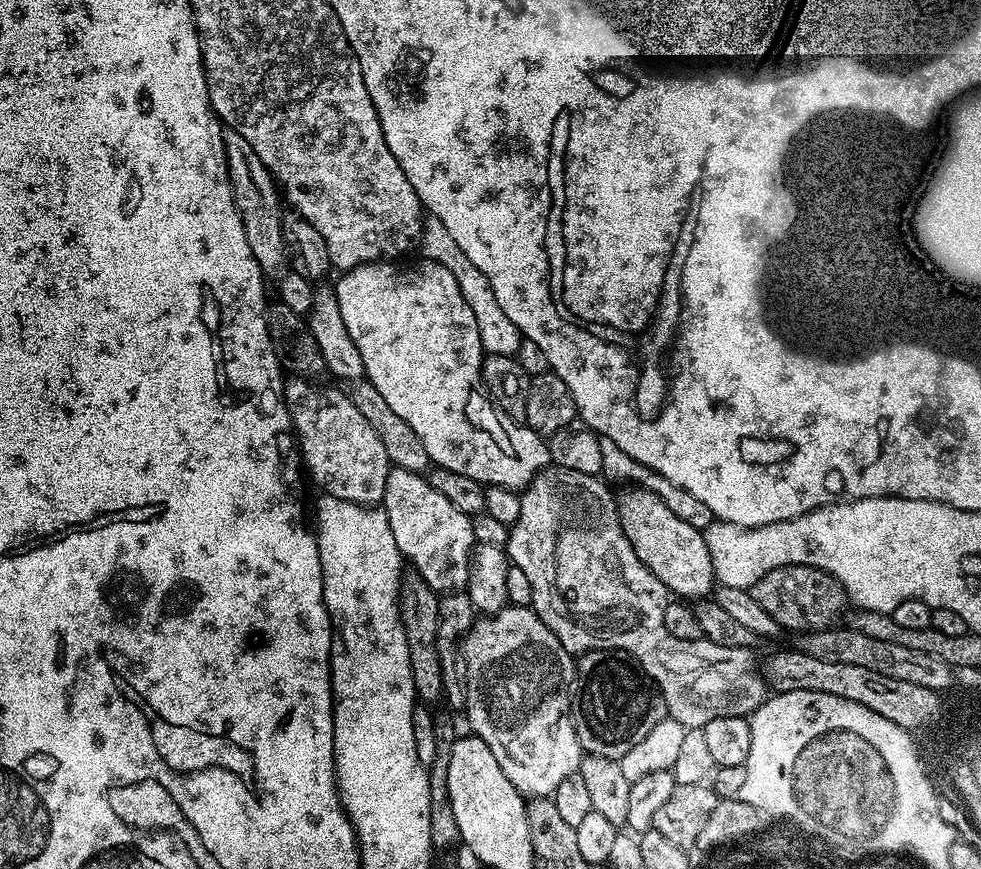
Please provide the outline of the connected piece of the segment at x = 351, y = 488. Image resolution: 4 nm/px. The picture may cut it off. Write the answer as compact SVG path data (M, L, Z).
M296 378L284 390L298 452L304 455L309 474L320 483L321 493L353 505L379 505L384 499L390 465L374 426L362 418L351 395L343 396L336 388L315 388L312 384L315 383Z

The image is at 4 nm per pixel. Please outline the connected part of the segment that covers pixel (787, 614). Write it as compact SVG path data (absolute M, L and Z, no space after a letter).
M812 567L780 568L764 575L749 593L760 608L768 612L784 630L804 630L812 632L823 626L833 625L848 599L844 588L832 576Z

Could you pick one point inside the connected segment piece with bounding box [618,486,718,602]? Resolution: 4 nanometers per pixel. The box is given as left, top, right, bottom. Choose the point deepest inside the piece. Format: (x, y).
(674, 550)

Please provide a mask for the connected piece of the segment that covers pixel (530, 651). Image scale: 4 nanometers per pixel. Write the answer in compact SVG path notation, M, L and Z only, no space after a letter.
M508 606L505 607L504 611L497 613L495 618L489 620L492 621L489 622L488 628L473 627L462 642L462 660L464 656L462 672L463 675L464 672L468 675L468 680L466 679L466 713L468 712L468 724L472 727L469 729L475 736L482 738L482 742L486 742L486 746L490 746L490 754L494 754L494 758L498 758L498 766L502 766L502 774L506 774L508 781L525 797L551 797L562 782L579 773L582 759L582 740L580 744L580 736L576 733L576 724L578 728L578 684L576 688L576 664L572 661L575 660L573 653L564 649L562 642L558 642L558 638L536 617L536 613L533 612L531 607Z

